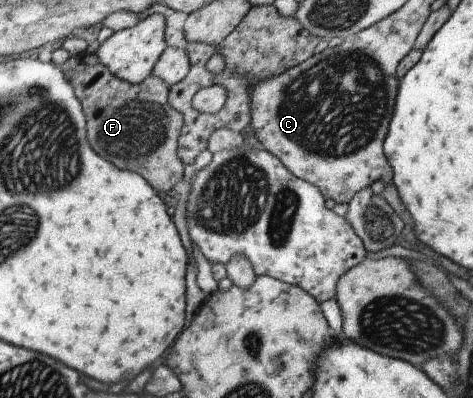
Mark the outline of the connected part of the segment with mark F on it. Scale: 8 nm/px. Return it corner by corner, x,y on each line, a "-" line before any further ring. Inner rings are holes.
83,51
74,57
70,57
67,61
63,62
63,64
58,65
58,67
63,71
63,74
66,76
66,79
71,83
71,86
74,88
75,96
79,99
79,102
82,104
82,109
86,118
86,126
87,126
87,140
89,140
89,144
91,144
91,148
97,152
97,154
101,154
103,158
107,158
111,164
115,164
115,166
119,166
119,168
127,168
127,170
132,170
137,174
140,174
156,191
161,190
161,192
167,192
172,188
181,188
181,179
183,177
184,166
181,162
181,159
178,155
178,138
181,134
181,129
184,123
183,115
175,110
168,103
168,84
158,76
153,74
149,75
145,80
142,80
140,83
129,83
124,80
119,80
109,69
106,68
102,62
99,62
98,56
96,53
88,53

